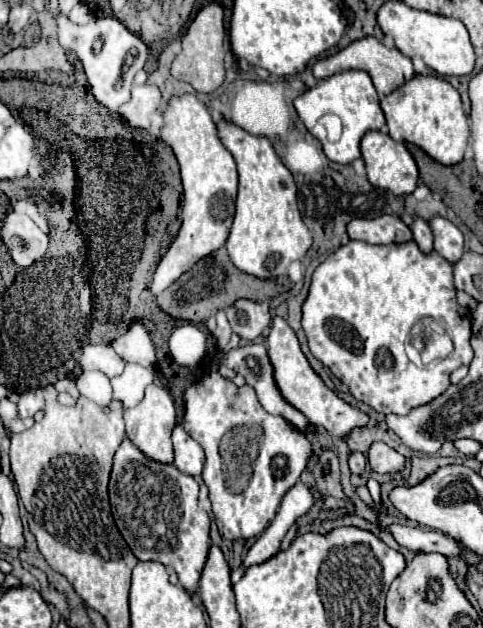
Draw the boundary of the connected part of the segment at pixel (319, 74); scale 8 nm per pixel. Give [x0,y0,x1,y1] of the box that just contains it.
[313,36,415,98]

